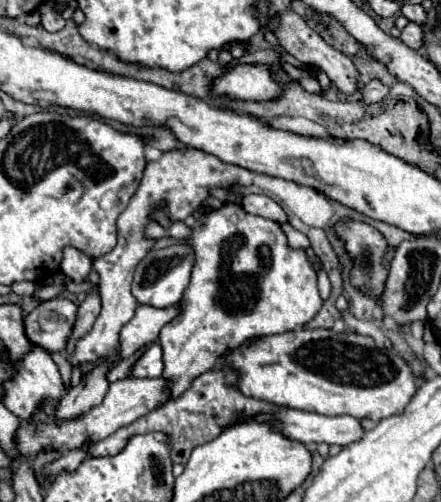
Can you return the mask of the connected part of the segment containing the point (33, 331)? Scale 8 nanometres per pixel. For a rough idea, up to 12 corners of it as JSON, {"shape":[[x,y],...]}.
{"shape":[[62,297],[24,317],[32,345],[64,353],[78,307]]}

